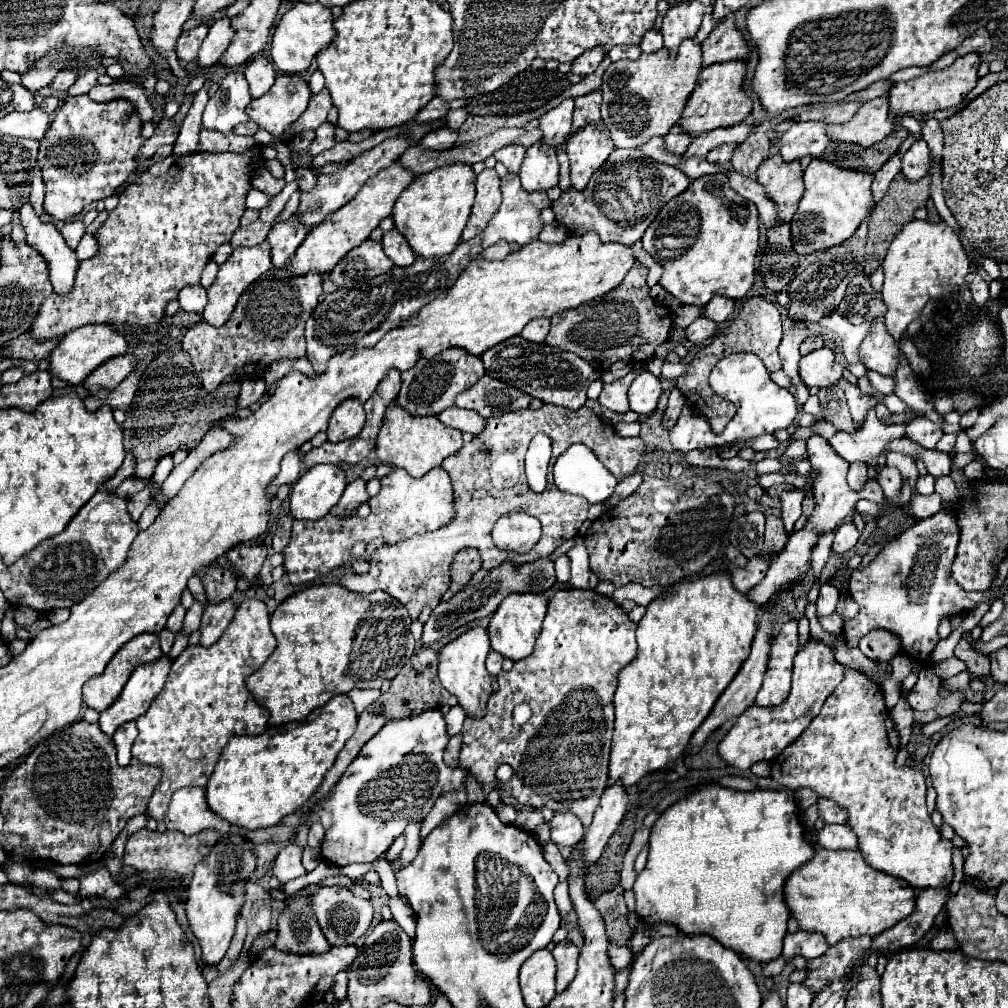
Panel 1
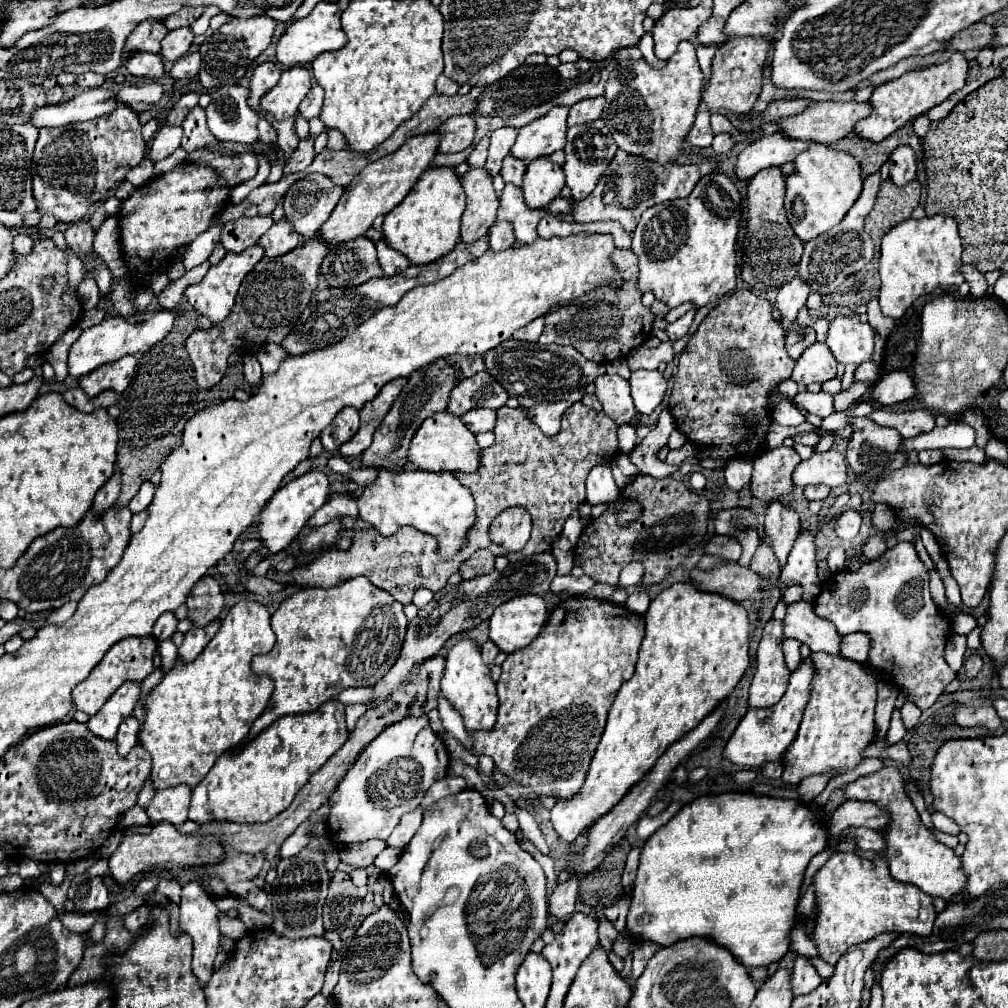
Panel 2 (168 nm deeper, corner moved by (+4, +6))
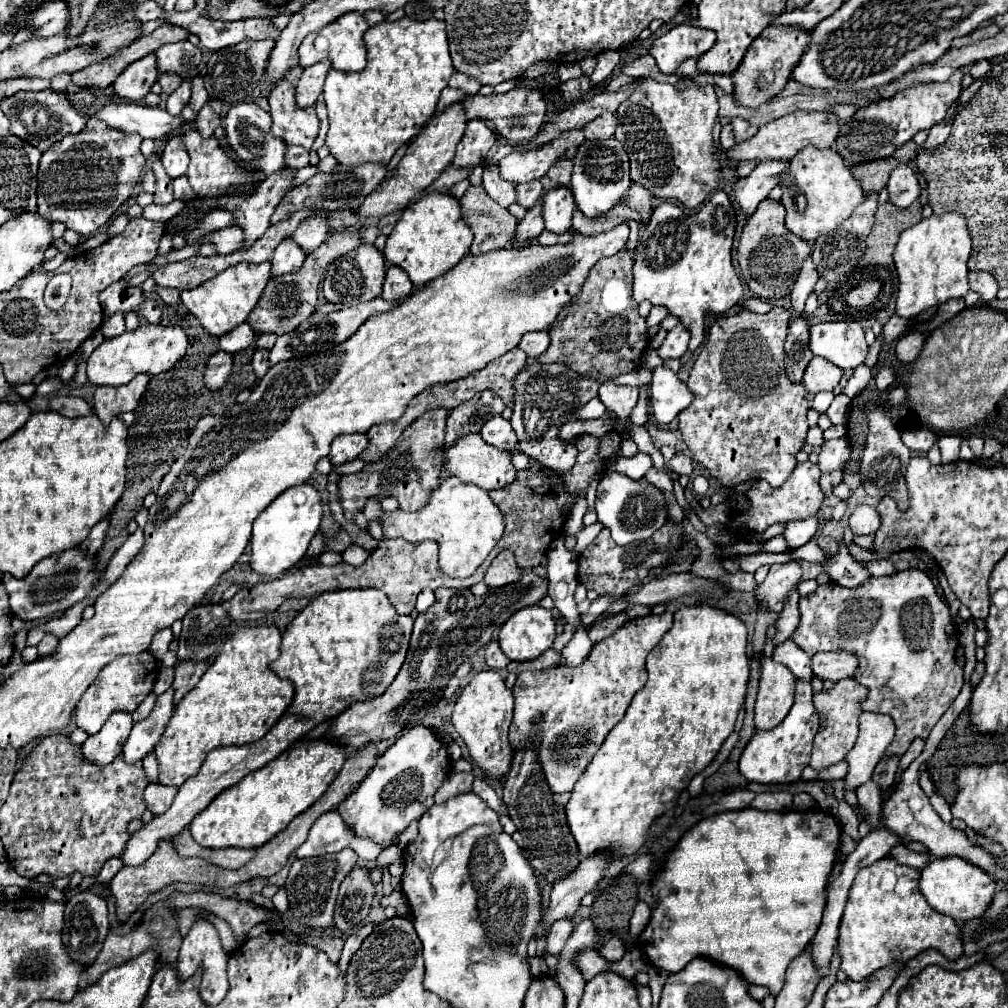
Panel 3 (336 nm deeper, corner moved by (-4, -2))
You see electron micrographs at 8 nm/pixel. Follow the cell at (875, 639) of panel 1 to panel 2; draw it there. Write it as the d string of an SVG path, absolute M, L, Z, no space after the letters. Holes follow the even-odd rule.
M853 632L841 638L841 656L855 660L855 662L865 662L869 656L869 636L861 632Z

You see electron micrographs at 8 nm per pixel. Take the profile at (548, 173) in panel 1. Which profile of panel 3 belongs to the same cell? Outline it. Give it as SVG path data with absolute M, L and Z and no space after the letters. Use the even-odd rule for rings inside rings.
M555 188L549 190L543 198L543 218L545 218L545 228L555 232L555 234L565 234L573 228L573 210L575 210L575 200L569 188Z

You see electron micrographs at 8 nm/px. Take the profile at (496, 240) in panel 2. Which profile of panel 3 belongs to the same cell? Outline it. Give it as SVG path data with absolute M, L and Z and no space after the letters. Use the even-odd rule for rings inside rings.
M539 200L527 214L525 218L519 222L517 226L517 234L515 234L515 240L513 240L513 246L525 246L529 242L533 242L543 230L543 218L541 218L541 206L543 202Z

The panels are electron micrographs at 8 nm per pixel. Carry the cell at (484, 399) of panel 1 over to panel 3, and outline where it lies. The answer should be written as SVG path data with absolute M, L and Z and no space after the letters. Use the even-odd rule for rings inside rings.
M485 390L477 394L473 400L463 402L455 410L449 412L447 416L447 428L445 428L445 444L451 444L461 438L461 434L471 434L471 432L481 432L481 426L501 414L505 408L503 400L493 392Z

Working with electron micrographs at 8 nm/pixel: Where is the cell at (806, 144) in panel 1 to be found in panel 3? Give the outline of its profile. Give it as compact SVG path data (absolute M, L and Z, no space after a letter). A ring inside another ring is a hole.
M765 160L751 172L751 176L737 182L735 200L739 202L747 218L757 210L759 202L765 200L767 194L777 186L785 166L789 166L789 162L785 160Z

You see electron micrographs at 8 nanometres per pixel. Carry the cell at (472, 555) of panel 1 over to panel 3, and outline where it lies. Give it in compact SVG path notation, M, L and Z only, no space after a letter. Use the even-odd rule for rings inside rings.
M503 550L497 560L493 560L493 564L489 566L487 574L485 574L485 582L489 588L499 588L505 584L513 584L521 578L519 568L515 564L515 558L509 550Z

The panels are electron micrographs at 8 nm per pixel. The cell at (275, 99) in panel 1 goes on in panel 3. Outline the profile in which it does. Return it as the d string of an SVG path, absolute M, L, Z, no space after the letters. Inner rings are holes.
M317 62L303 70L299 86L297 86L297 104L301 108L309 108L317 102L319 94L323 92L323 82L325 82L329 70L331 70L329 62Z

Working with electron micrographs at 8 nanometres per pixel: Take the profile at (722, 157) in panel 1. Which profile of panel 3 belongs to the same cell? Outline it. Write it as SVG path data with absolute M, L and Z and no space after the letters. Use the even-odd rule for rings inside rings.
M733 118L733 130L735 130L735 140L737 142L745 142L745 140L749 140L751 136L755 136L755 132L757 132L757 126L753 126L753 124L749 124L747 120L743 120L743 118Z

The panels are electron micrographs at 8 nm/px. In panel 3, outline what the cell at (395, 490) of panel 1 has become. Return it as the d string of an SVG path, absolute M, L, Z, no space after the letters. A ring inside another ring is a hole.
M447 478L433 492L431 502L419 512L385 512L383 514L383 534L385 538L405 538L407 542L421 542L423 538L433 538L439 544L439 566L451 578L471 576L489 552L499 542L505 530L505 518L501 510L489 498L489 492L457 478Z

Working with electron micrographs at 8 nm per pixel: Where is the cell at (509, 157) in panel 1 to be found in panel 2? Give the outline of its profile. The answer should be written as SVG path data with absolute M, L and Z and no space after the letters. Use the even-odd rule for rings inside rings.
M507 154L507 156L503 158L501 176L503 176L505 182L511 182L511 184L515 184L515 186L521 186L525 168L527 168L527 162L521 162L521 160L513 158L513 154Z

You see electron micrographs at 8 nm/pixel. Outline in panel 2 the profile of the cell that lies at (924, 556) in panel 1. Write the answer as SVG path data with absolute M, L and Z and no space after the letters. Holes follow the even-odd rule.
M899 542L883 556L865 562L855 572L833 574L823 588L825 590L821 590L815 600L815 614L831 620L841 636L851 632L867 632L871 636L871 650L867 662L883 670L885 682L891 682L899 686L899 690L909 692L909 700L915 702L921 710L933 706L939 694L947 688L947 684L955 680L955 672L943 658L943 648L949 638L949 620L935 608L929 596L929 570L917 556L915 544Z

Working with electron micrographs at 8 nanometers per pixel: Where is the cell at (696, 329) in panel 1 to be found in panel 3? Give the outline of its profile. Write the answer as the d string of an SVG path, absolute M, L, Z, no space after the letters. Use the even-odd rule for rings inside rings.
M677 324L673 330L667 332L667 338L663 340L657 352L663 360L681 358L687 352L687 344L689 344L689 332L681 324Z

